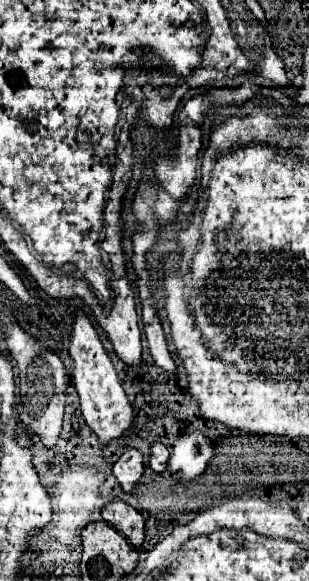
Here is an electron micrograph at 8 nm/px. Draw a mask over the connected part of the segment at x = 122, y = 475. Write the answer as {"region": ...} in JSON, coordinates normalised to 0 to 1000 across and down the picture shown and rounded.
{"region":[[[440,773],[401,776],[401,783],[369,797],[369,818],[401,849],[427,849],[466,818],[466,790]]]}

